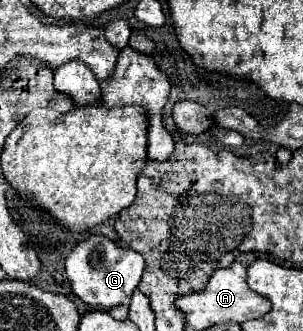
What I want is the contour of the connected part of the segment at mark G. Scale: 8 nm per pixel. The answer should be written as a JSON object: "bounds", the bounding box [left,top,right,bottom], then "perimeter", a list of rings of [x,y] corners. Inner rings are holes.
{"bounds":[66,235,144,311],"perimeter":[[[90,235],[66,257],[66,275],[72,293],[90,309],[110,311],[112,307],[128,303],[144,273],[144,259],[132,249],[122,249],[118,243],[104,235]]]}

